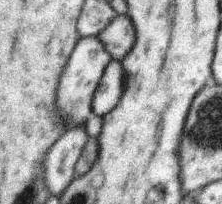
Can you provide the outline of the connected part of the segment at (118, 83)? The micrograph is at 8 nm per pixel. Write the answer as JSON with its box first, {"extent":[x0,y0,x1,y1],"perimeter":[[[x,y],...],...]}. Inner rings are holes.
{"extent":[92,59,125,118],"perimeter":[[[113,59],[94,95],[92,105],[94,113],[103,118],[109,111],[113,111],[121,101],[123,89],[125,89],[125,69],[121,61]]]}

